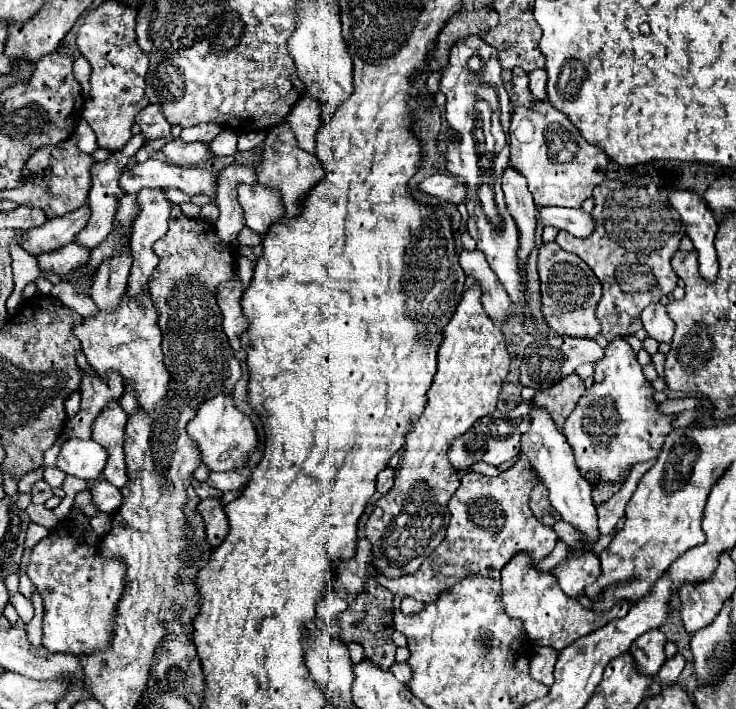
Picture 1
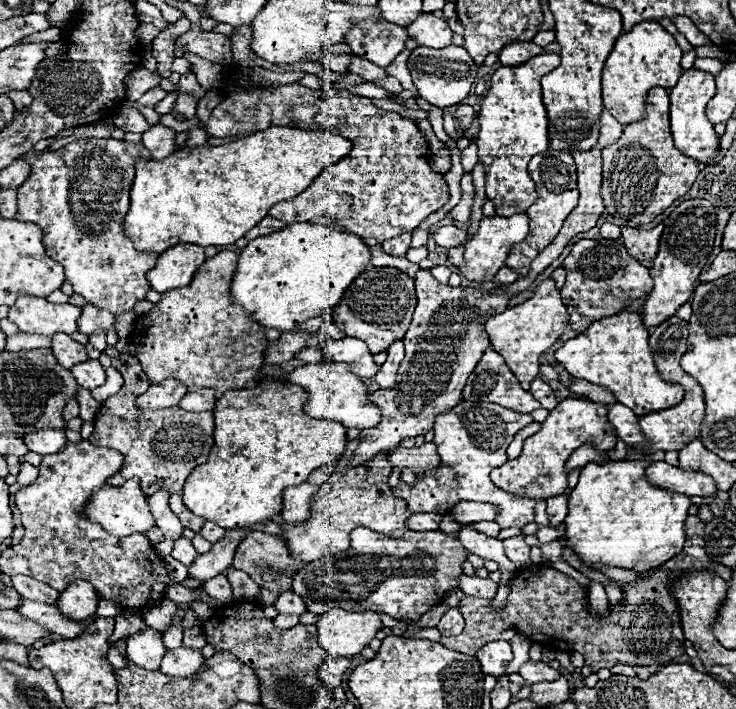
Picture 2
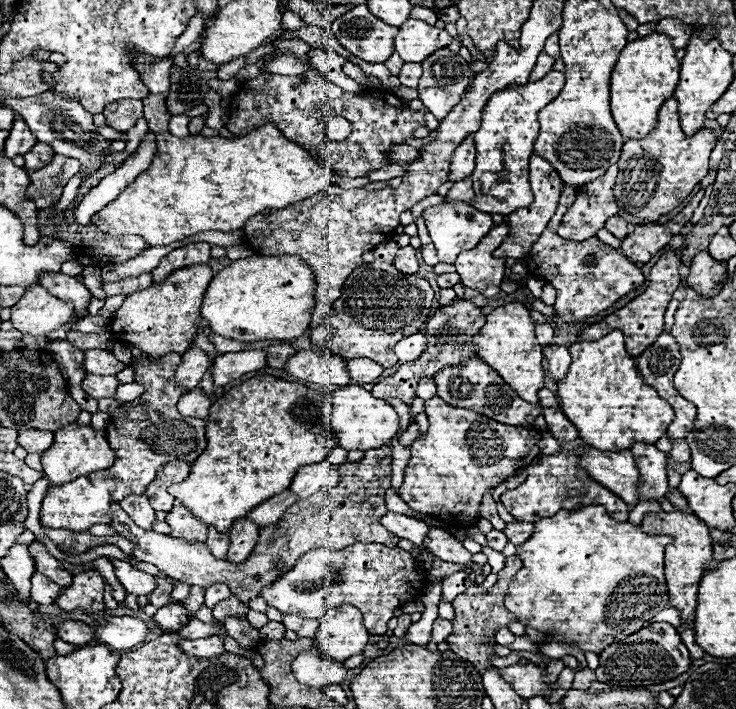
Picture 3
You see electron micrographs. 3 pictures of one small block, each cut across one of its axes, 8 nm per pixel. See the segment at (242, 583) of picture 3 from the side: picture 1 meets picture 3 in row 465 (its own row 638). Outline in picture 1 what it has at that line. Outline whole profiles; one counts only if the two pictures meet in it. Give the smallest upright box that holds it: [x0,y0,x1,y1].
[340,582,396,668]

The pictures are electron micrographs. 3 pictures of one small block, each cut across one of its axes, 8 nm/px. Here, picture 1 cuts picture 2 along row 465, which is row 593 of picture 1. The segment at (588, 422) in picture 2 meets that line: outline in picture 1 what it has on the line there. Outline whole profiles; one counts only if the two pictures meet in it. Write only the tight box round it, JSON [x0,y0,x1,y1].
[502,552,630,650]

